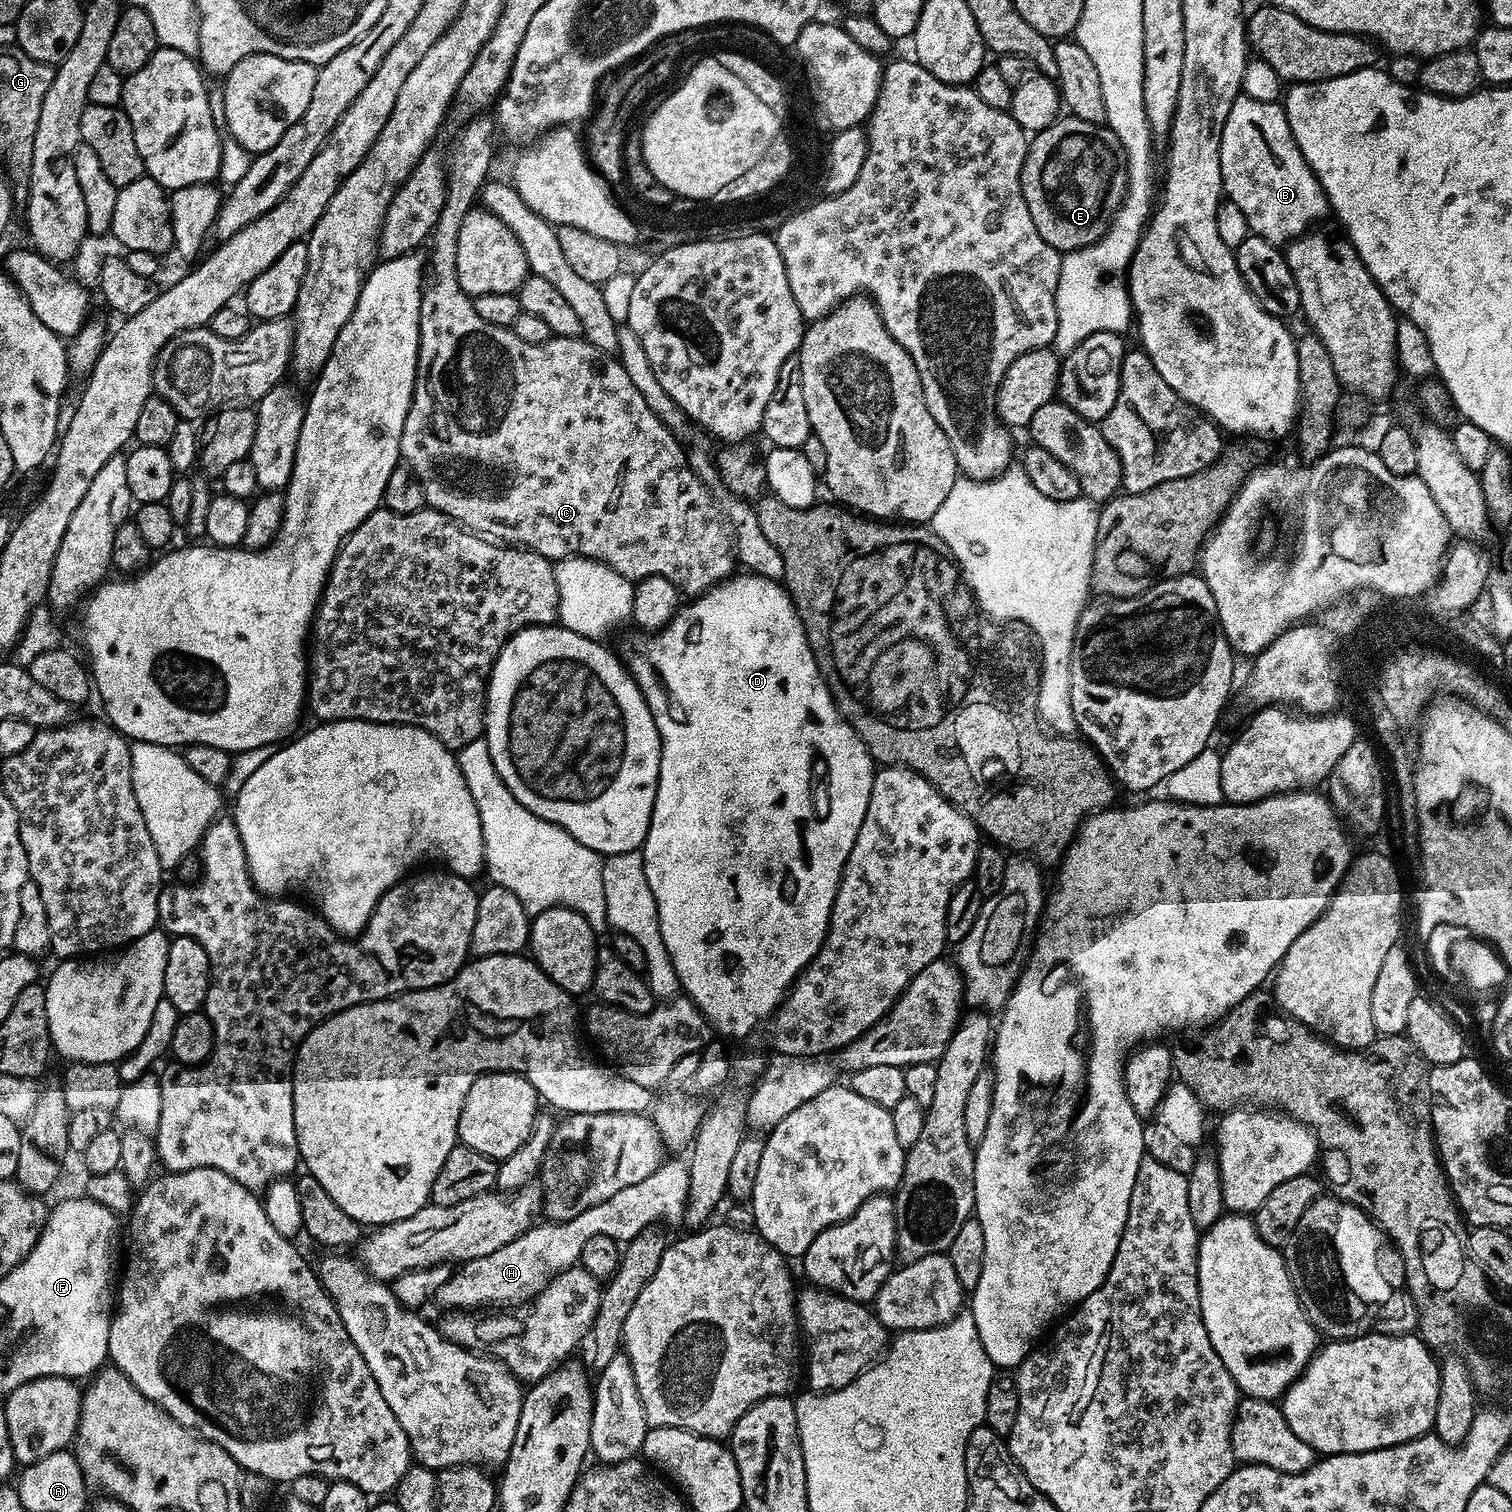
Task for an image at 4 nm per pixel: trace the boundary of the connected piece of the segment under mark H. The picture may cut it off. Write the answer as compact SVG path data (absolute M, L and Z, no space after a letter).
M665 1159L650 1178L642 1178L642 1182L626 1186L626 1190L618 1190L618 1194L598 1202L598 1206L590 1206L590 1210L582 1210L582 1214L569 1220L533 1223L521 1236L514 1238L514 1242L506 1242L502 1250L463 1261L446 1286L436 1292L435 1303L440 1303L444 1310L480 1310L485 1306L522 1304L540 1293L559 1272L577 1267L582 1246L591 1237L604 1234L617 1242L627 1242L652 1225L679 1225L690 1202L691 1191L689 1165L685 1161L683 1164L680 1160Z

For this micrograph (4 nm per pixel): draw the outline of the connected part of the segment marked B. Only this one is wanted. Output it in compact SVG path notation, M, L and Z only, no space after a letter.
M1247 94L1237 96L1234 106L1230 106L1230 114L1226 114L1226 126L1222 130L1220 143L1220 161L1224 196L1232 200L1234 206L1239 206L1242 214L1246 214L1248 231L1253 236L1260 236L1277 246L1287 246L1296 237L1305 235L1313 226L1319 225L1316 223L1324 215L1329 215L1326 194L1310 170L1306 158L1302 158L1302 150L1298 150L1298 142L1294 142L1290 122L1277 101L1275 104L1272 100L1259 100Z

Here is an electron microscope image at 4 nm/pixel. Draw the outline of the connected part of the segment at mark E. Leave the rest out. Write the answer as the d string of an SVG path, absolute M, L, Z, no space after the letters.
M1065 115L1029 139L1020 185L1038 234L1062 254L1082 250L1106 234L1120 209L1128 189L1128 159L1107 126Z

